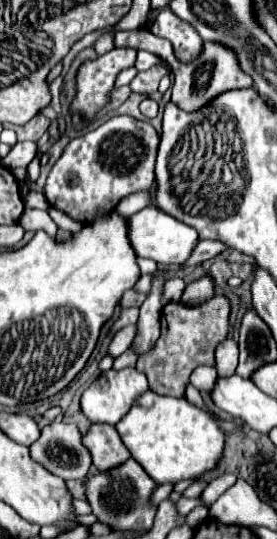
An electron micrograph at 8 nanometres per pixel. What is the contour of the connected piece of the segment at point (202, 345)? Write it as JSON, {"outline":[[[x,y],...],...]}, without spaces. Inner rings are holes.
{"outline":[[[216,295],[201,306],[167,304],[163,308],[163,332],[157,344],[157,358],[137,360],[137,368],[147,374],[149,388],[159,394],[185,396],[189,374],[201,364],[215,364],[215,348],[227,336],[229,314],[230,302],[223,295]]]}

